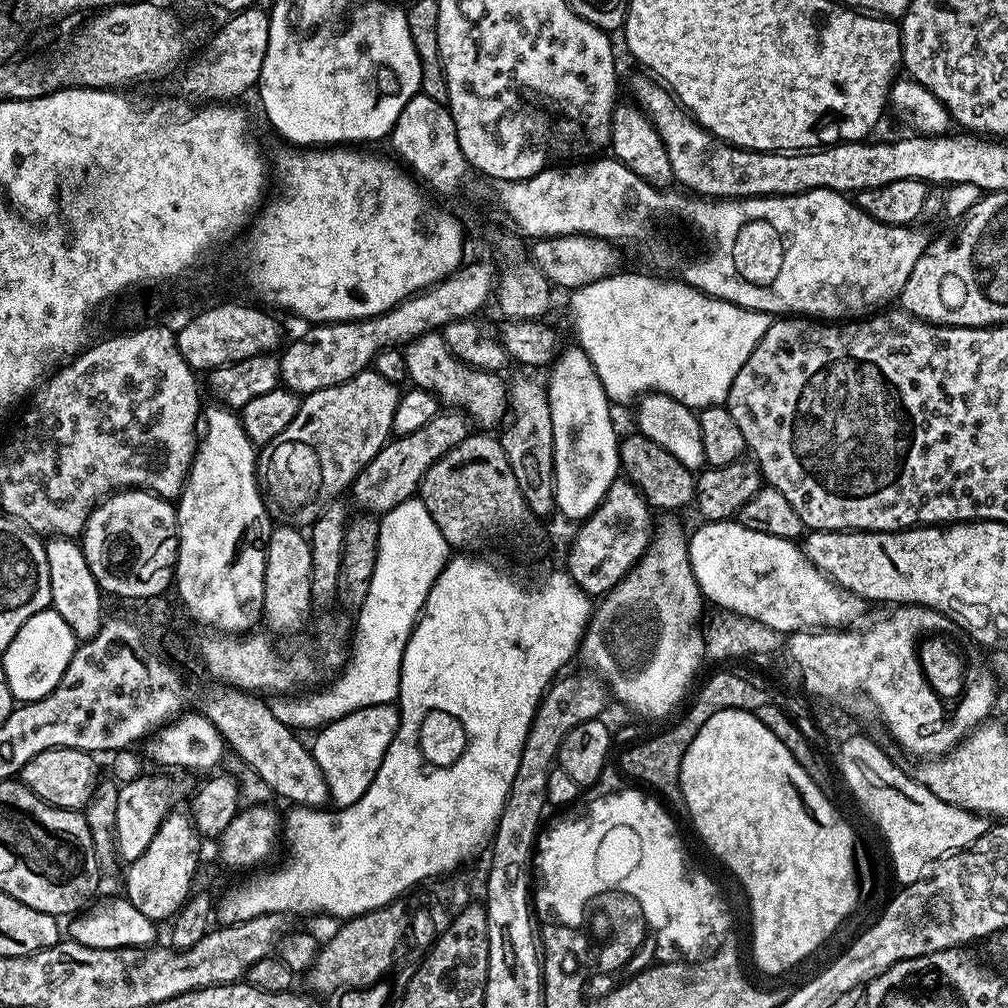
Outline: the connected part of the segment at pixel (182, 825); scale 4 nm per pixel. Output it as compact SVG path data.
M172 810L161 823L154 834L150 846L136 860L127 865L128 891L126 897L135 909L140 910L146 918L161 922L172 918L188 900L195 878L197 864L202 860L199 855L202 837L192 823L192 817L187 811Z

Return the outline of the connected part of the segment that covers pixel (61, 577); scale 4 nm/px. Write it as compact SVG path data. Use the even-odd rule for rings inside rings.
M54 536L45 539L44 549L46 562L50 566L51 607L55 608L58 614L62 614L62 618L66 618L77 641L89 640L94 634L98 634L100 629L102 623L100 607L103 606L105 597L101 593L100 583L94 578L86 562L84 549L70 536Z

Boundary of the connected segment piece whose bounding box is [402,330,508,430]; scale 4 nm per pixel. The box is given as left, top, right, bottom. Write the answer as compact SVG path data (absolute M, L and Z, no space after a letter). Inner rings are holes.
M429 330L409 341L402 351L407 377L417 389L430 391L443 405L464 411L475 423L477 421L484 427L481 429L494 430L503 423L508 410L507 381L503 381L497 372L482 371L462 363L448 348L443 333Z

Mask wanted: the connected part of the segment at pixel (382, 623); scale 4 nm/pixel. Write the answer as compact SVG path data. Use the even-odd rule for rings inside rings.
M418 498L395 504L389 512L379 517L379 521L378 558L374 562L374 578L370 578L370 590L360 603L358 609L360 617L354 620L354 631L350 636L350 655L339 675L327 686L313 691L309 695L313 695L309 700L296 700L300 698L292 694L280 694L273 699L276 701L271 701L270 707L274 718L278 718L278 722L282 722L287 728L319 730L354 710L379 704L396 704L400 699L400 671L404 651L410 634L417 620L420 619L421 612L424 611L430 586L434 586L438 574L448 564L450 545L446 542L446 538L442 538L438 526L430 518L430 510L426 510L426 506Z

